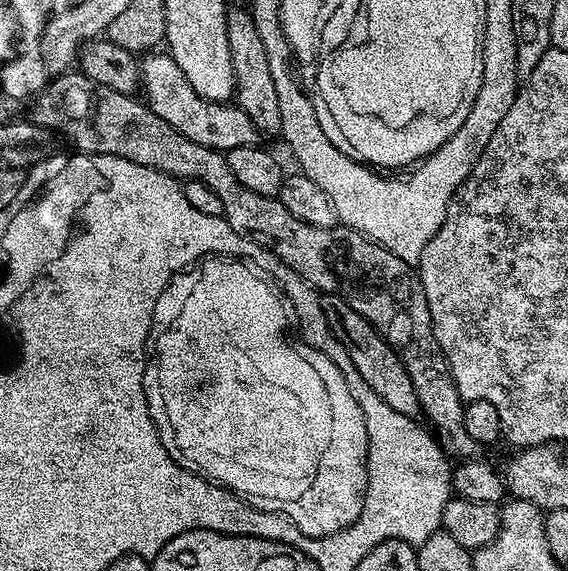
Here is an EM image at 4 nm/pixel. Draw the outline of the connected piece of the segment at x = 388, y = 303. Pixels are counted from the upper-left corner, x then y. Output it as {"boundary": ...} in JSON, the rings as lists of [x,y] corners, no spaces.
{"boundary":[[[65,73],[52,80],[43,91],[31,100],[31,103],[31,122],[55,133],[59,138],[61,135],[70,146],[77,147],[80,150],[77,152],[83,153],[85,156],[113,155],[114,157],[122,157],[126,161],[134,161],[134,165],[146,165],[150,171],[161,171],[169,177],[181,181],[189,179],[202,181],[202,185],[206,185],[206,189],[214,189],[214,194],[222,201],[222,209],[224,210],[222,217],[227,221],[228,227],[234,229],[234,233],[238,233],[244,239],[254,241],[257,247],[265,251],[274,252],[281,263],[285,263],[294,273],[301,275],[318,292],[342,297],[342,301],[346,301],[346,305],[350,305],[350,309],[362,313],[362,317],[366,317],[366,321],[370,321],[373,329],[390,346],[395,347],[400,352],[400,360],[404,362],[406,373],[410,373],[410,385],[414,385],[414,393],[418,393],[423,418],[428,418],[426,420],[427,426],[436,436],[436,442],[444,450],[445,455],[449,457],[457,455],[455,458],[463,461],[477,458],[481,454],[481,444],[476,443],[474,437],[470,437],[464,428],[464,413],[463,410],[458,409],[462,400],[454,385],[450,365],[432,332],[430,305],[426,305],[426,289],[422,285],[417,268],[413,264],[402,261],[402,257],[394,257],[394,253],[390,253],[390,249],[386,249],[381,243],[372,242],[350,227],[310,225],[306,221],[294,217],[294,213],[290,213],[290,209],[286,209],[286,205],[282,205],[279,197],[274,199],[262,197],[262,193],[254,193],[251,189],[246,189],[246,185],[242,185],[242,181],[238,181],[238,177],[234,177],[234,172],[230,169],[225,152],[215,151],[206,145],[198,145],[194,141],[190,141],[190,137],[182,137],[182,133],[178,133],[178,129],[174,129],[174,125],[166,125],[166,121],[162,121],[162,117],[158,117],[158,113],[150,110],[147,102],[141,101],[136,95],[118,93],[118,89],[98,85],[79,73]]]}

